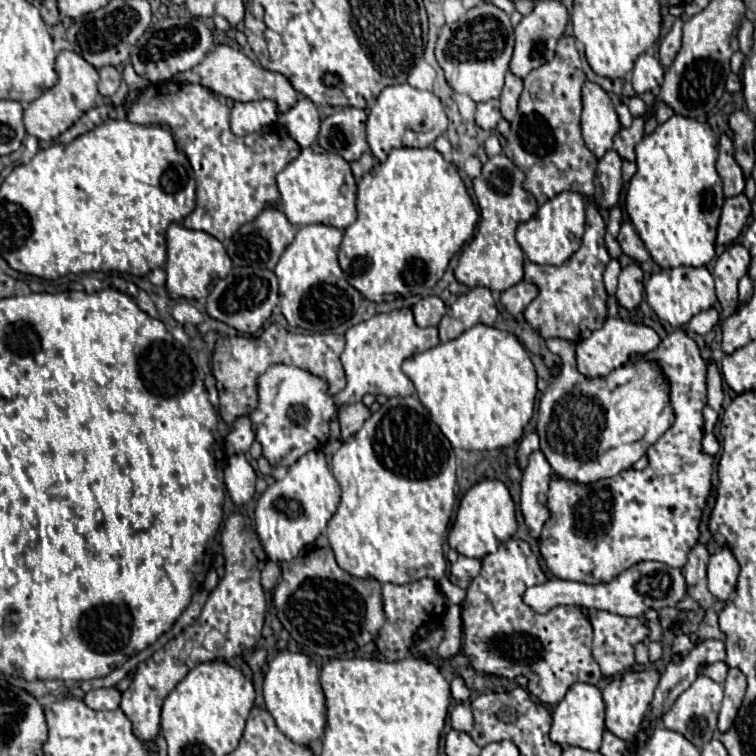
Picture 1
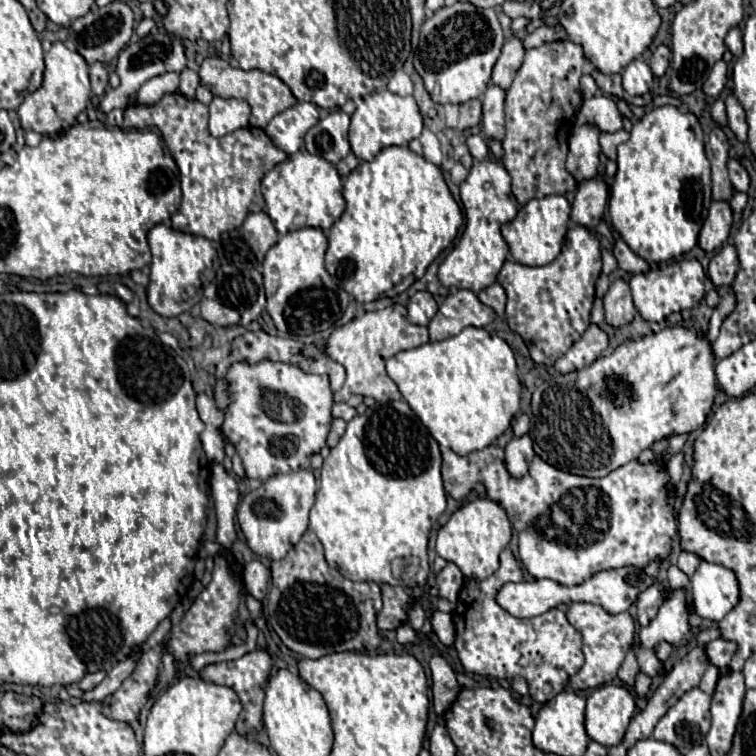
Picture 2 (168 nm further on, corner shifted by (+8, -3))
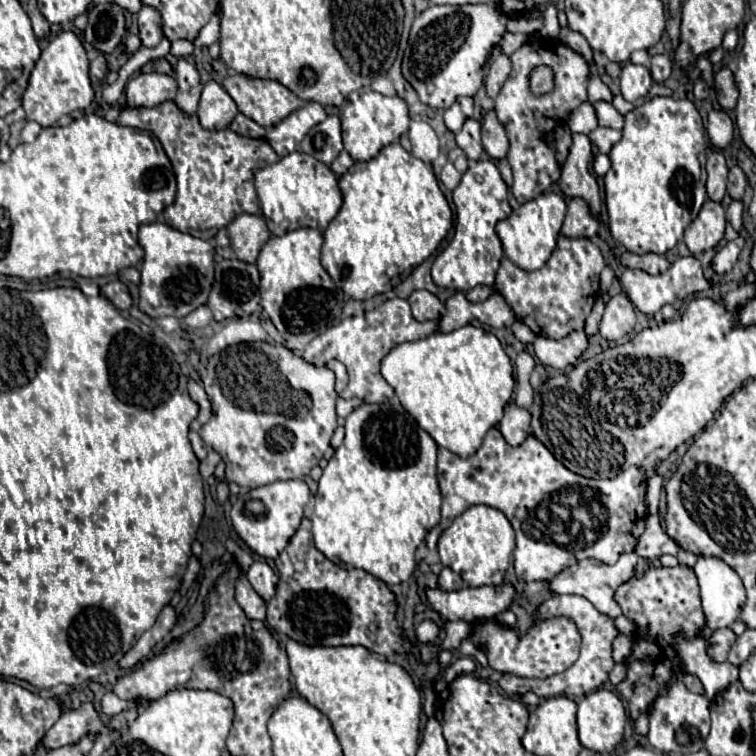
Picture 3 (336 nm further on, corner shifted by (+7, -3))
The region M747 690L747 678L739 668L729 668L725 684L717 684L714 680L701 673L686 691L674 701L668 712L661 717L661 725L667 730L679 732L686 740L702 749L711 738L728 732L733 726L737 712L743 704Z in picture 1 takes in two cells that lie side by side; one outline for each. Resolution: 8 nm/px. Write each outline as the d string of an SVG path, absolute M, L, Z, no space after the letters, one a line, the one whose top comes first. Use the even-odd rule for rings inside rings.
M729 668L723 690L724 696L717 721L716 734L718 735L728 732L728 729L733 726L747 690L746 675L739 668Z
M701 673L696 680L692 681L691 686L678 696L670 710L662 715L660 724L667 730L679 732L696 748L702 749L703 744L717 736L717 721L723 696L723 685L717 684L717 682Z

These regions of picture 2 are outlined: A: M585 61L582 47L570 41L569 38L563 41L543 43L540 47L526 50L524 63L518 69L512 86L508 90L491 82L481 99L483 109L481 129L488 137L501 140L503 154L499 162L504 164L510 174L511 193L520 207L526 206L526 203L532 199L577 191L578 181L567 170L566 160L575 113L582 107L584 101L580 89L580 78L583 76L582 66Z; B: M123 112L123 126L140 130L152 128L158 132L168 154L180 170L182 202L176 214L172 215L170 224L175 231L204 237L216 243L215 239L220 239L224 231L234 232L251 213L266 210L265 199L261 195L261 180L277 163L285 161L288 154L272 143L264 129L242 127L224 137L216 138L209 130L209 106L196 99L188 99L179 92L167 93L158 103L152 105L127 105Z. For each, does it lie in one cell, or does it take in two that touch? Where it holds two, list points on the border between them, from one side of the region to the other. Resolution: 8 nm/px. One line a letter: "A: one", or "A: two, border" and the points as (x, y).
A: two, border (506, 90), (504, 100), (505, 124), (501, 140)
B: one

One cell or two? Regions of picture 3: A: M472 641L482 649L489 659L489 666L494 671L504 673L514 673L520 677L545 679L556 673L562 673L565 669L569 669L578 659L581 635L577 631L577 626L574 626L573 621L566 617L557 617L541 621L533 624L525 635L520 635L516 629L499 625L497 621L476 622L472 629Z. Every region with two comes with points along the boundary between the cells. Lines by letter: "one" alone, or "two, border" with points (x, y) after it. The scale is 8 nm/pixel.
A: one

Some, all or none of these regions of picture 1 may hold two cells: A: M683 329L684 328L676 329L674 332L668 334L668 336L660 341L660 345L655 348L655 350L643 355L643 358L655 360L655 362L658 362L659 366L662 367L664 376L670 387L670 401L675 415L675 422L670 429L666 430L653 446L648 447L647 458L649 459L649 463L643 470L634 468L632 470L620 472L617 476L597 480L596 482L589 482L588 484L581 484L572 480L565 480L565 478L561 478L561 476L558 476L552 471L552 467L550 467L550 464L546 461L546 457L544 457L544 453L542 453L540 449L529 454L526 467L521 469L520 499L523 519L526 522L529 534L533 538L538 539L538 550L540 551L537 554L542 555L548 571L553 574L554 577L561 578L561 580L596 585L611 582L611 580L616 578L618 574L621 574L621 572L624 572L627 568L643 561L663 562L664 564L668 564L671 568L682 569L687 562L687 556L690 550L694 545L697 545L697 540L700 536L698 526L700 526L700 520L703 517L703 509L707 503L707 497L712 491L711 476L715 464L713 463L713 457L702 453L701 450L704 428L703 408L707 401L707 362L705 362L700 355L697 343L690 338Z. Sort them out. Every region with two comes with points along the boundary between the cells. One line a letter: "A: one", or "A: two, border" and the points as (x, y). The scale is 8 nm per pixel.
A: two, border (553, 471), (549, 475), (544, 502), (549, 516), (537, 538)

